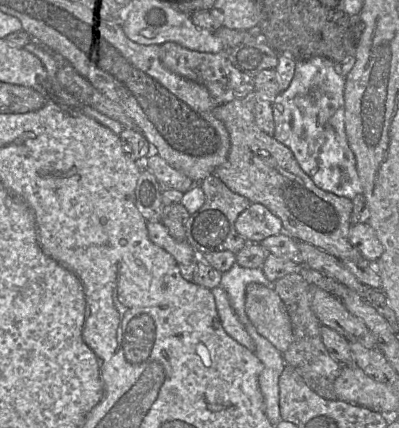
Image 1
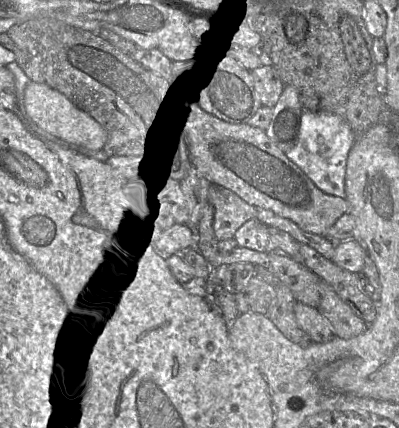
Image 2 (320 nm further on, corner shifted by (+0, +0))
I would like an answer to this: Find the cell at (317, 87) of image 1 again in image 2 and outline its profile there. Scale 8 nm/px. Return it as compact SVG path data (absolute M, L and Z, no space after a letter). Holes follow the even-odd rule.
M303 111L297 142L285 155L300 167L321 191L345 199L346 160L355 138L356 134L341 116L329 112Z

